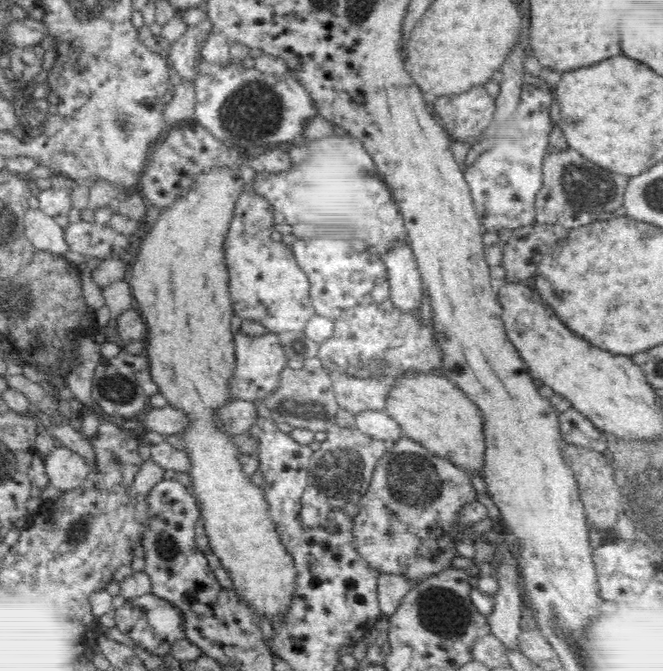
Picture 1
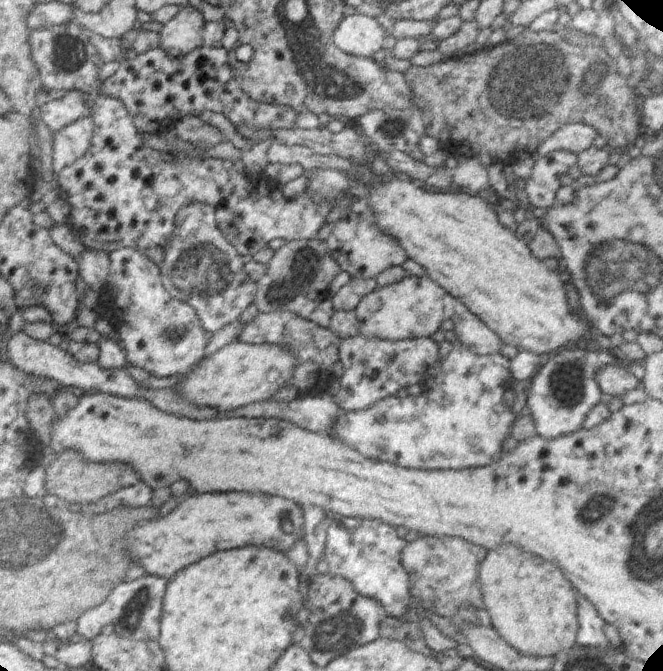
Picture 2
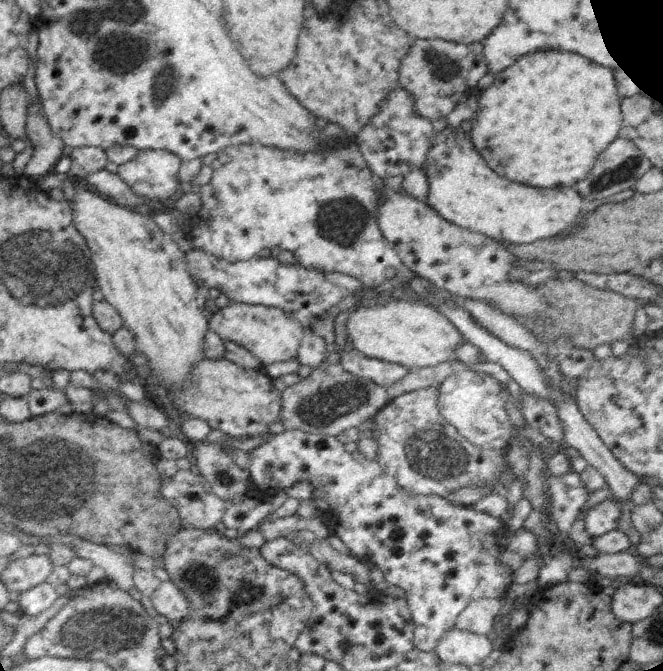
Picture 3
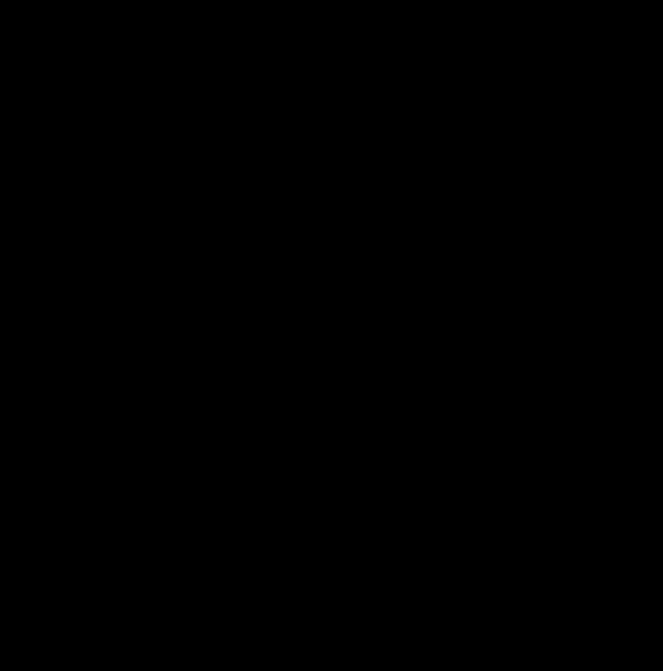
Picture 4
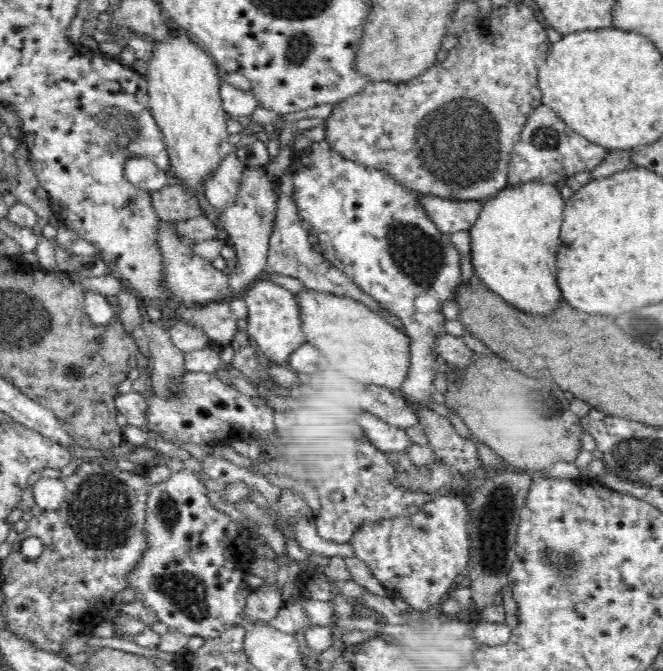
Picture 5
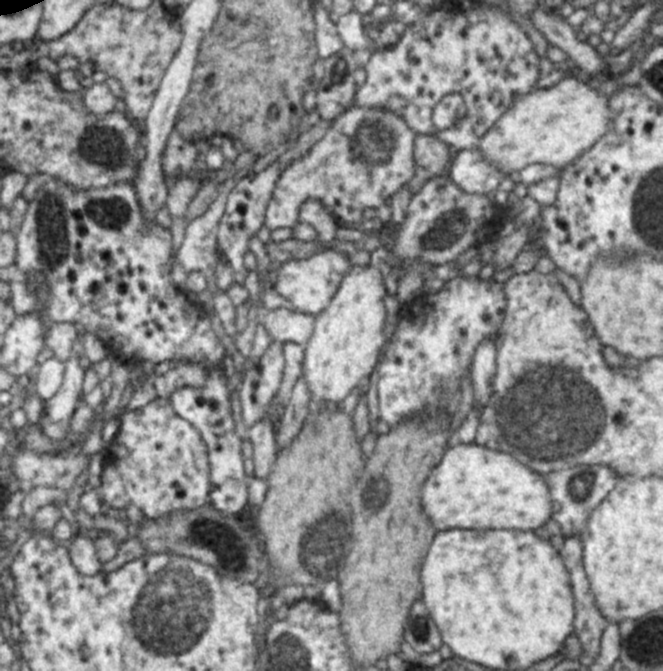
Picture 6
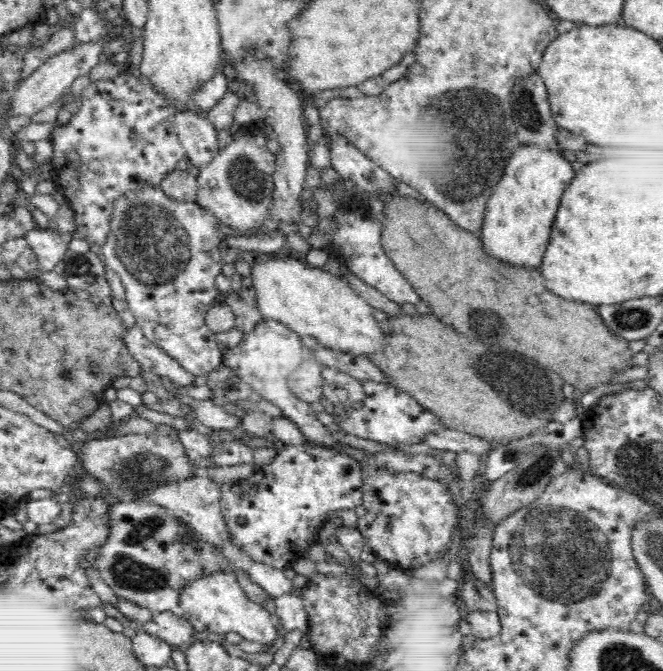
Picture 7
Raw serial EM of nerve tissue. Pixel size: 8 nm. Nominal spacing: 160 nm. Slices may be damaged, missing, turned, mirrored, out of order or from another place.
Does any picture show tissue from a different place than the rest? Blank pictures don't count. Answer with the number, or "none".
none

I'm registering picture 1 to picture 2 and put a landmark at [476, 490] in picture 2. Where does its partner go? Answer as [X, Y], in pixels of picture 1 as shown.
[389, 132]

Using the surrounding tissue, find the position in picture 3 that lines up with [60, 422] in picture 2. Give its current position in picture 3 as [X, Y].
[613, 374]

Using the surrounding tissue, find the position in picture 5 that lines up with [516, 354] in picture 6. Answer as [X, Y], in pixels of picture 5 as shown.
[394, 161]

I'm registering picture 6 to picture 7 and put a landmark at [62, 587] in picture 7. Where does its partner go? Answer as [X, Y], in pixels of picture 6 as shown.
[22, 135]

